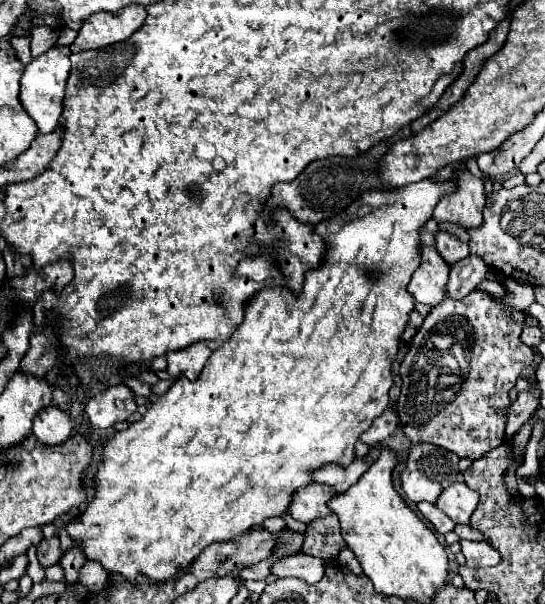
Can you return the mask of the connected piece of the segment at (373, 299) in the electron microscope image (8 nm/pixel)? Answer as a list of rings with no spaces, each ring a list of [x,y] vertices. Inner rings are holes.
[[[426,178],[418,184],[402,186],[402,188],[386,188],[386,190],[368,190],[362,194],[342,216],[332,216],[322,224],[314,226],[314,232],[326,240],[326,252],[322,262],[306,272],[302,292],[296,294],[284,284],[274,284],[268,288],[258,290],[248,304],[244,304],[244,322],[232,332],[230,340],[226,340],[218,350],[214,350],[200,372],[198,380],[190,382],[186,376],[178,376],[172,388],[158,396],[154,404],[148,408],[140,422],[130,424],[128,430],[118,432],[112,440],[104,444],[102,450],[102,464],[96,472],[96,496],[80,514],[80,522],[68,524],[68,534],[74,542],[78,542],[90,560],[98,560],[108,572],[120,572],[130,582],[136,580],[136,574],[144,574],[150,580],[170,580],[176,576],[178,566],[188,568],[196,556],[210,546],[212,542],[228,542],[240,536],[242,532],[252,530],[252,526],[262,524],[270,516],[282,516],[294,498],[294,492],[306,484],[312,484],[312,474],[322,464],[350,464],[356,456],[354,444],[358,442],[360,434],[370,428],[370,424],[388,408],[390,398],[388,390],[392,388],[392,362],[398,352],[400,336],[408,324],[410,312],[414,310],[414,298],[406,292],[406,284],[410,282],[412,272],[418,268],[420,262],[420,230],[432,218],[432,210],[438,200],[456,190],[456,180],[436,180]]]

